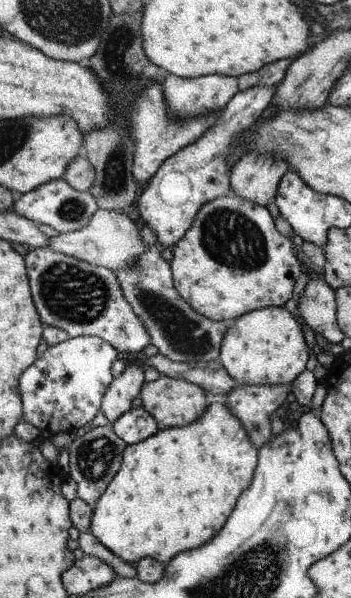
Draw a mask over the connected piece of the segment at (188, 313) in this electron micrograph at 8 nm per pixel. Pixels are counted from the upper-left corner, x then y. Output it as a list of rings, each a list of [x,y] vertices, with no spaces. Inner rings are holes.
[[[151,245],[130,269],[115,272],[124,297],[131,304],[133,312],[142,320],[148,330],[151,343],[158,352],[176,363],[214,361],[220,356],[221,343],[229,328],[226,321],[214,321],[200,315],[175,290],[168,256],[156,245]]]

